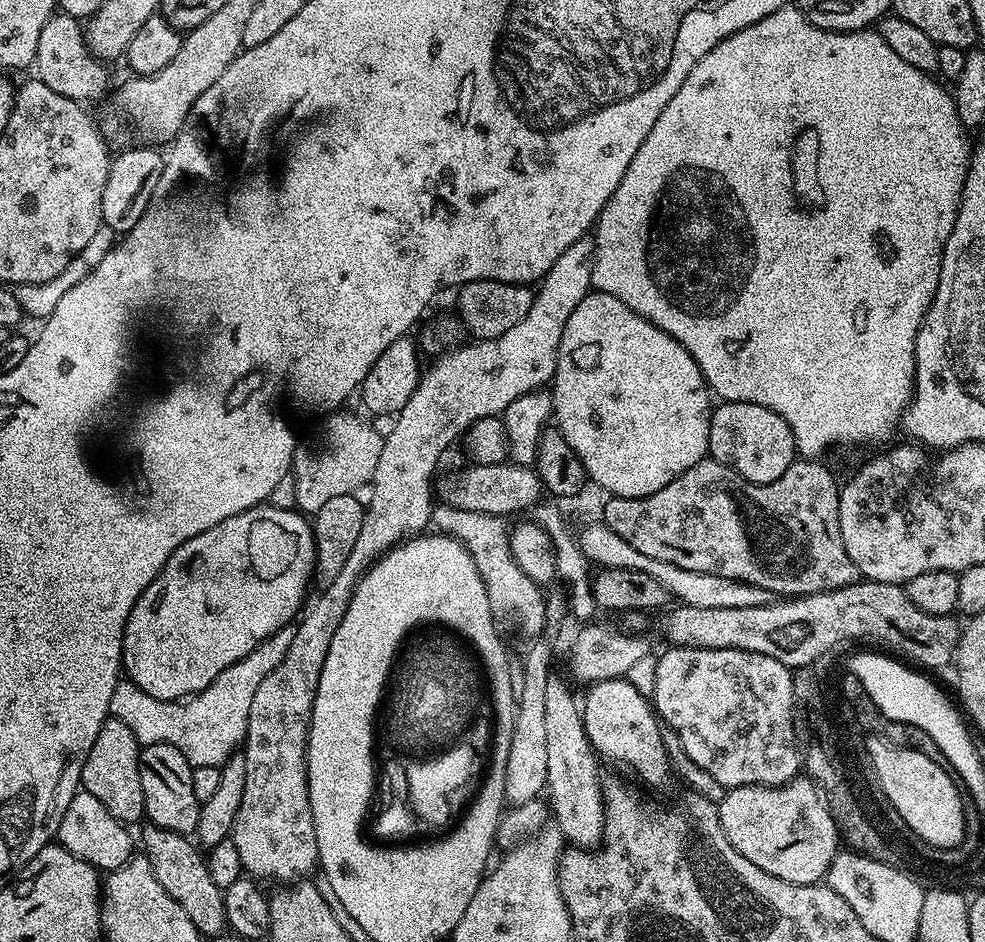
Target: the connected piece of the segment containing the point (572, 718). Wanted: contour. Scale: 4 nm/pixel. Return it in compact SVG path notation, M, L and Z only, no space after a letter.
M552 674L549 678L549 682L546 685L546 741L547 741L547 773L546 778L548 779L546 787L546 796L550 801L550 812L554 817L554 823L560 828L560 835L564 837L565 841L569 845L577 848L587 848L589 850L595 849L597 845L601 843L604 835L604 793L602 791L602 779L600 780L600 770L596 766L598 765L598 757L595 752L592 751L592 744L588 740L588 735L584 729L584 713L581 705L572 697L571 692L567 686L564 685L564 680L558 674Z

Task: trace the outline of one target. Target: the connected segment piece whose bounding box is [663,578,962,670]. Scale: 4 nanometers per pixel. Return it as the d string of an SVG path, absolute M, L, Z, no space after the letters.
M863 578L838 590L776 598L766 606L704 608L680 604L674 608L663 613L664 636L669 645L750 650L766 654L766 658L774 658L774 662L782 662L793 670L815 665L819 656L826 655L843 640L877 640L881 649L924 670L944 668L947 664L949 667L962 631L952 616L935 616L918 610L901 585Z

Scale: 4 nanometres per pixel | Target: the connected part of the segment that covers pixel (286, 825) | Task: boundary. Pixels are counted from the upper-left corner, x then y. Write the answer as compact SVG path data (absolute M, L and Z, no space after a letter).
M591 235L578 238L578 242L574 242L570 250L564 251L562 258L558 258L558 262L550 266L544 279L539 281L532 297L530 314L526 314L526 318L522 318L518 326L506 330L506 334L498 338L476 340L469 348L457 346L433 359L432 365L423 369L414 394L410 394L410 402L406 402L406 406L402 406L402 410L396 413L396 425L393 426L392 433L388 432L384 436L382 454L379 455L378 466L372 476L372 497L366 500L362 531L358 534L358 542L354 542L354 550L350 550L350 558L346 558L346 566L342 566L338 578L334 578L334 582L330 582L321 591L324 593L313 604L311 601L303 609L296 624L294 638L290 641L290 650L286 650L286 658L282 658L282 666L274 666L274 670L266 674L265 680L254 694L254 699L250 701L250 718L242 745L242 754L246 758L246 791L242 794L242 806L238 806L230 837L234 846L238 846L244 872L249 877L259 878L261 881L299 882L311 877L312 871L317 871L320 855L308 793L308 731L312 725L314 698L318 694L318 678L322 678L322 666L326 662L327 652L330 651L330 642L334 642L334 634L337 633L338 626L342 626L342 618L346 618L352 592L359 584L361 576L381 556L397 544L403 544L405 540L421 535L429 527L434 507L436 463L439 462L440 455L459 436L461 439L475 420L500 416L506 406L514 402L514 398L522 398L522 394L530 394L551 385L552 375L556 372L562 330L566 330L566 322L570 314L574 314L578 302L582 302L582 298L586 298L589 292L593 291L592 266L595 254L596 241Z

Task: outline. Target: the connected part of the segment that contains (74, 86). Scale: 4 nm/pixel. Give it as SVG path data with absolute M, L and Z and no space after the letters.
M57 11L44 23L42 34L38 37L35 79L46 82L50 90L66 98L89 102L88 100L98 99L100 95L103 97L109 91L108 72L104 68L107 68L105 61L98 59L88 49L85 29L77 17Z

